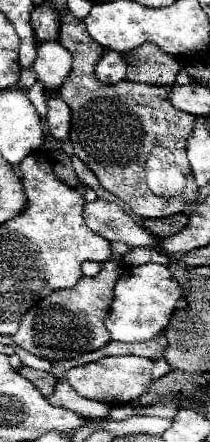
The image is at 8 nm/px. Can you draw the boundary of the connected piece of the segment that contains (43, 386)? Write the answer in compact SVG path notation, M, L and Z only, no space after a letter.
M18 368L18 372L28 378L40 392L42 396L50 396L54 392L54 384L56 384L56 378L50 374L50 372L42 372L42 370L34 370L34 368Z

